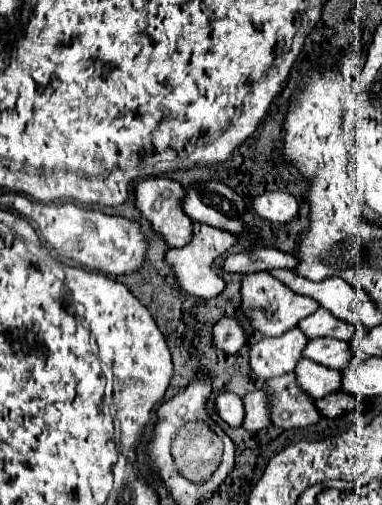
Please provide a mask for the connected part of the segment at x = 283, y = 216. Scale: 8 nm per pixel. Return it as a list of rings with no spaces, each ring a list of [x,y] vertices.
[[[271,191],[255,197],[251,207],[263,221],[271,221],[271,223],[287,223],[299,211],[297,199],[281,191]]]

